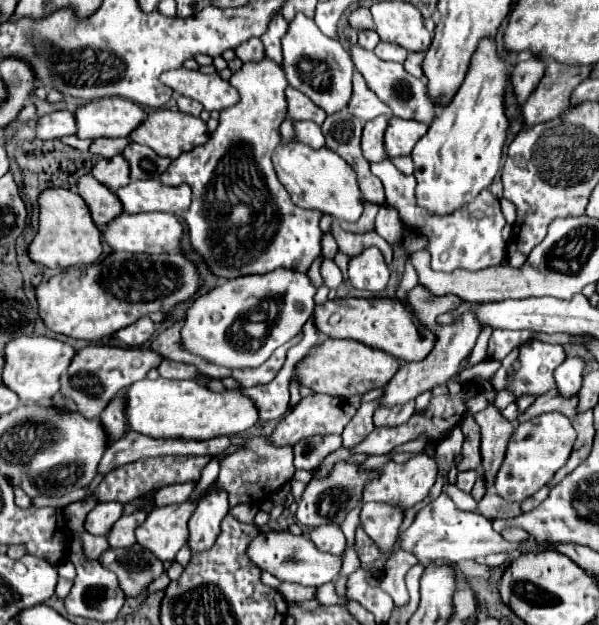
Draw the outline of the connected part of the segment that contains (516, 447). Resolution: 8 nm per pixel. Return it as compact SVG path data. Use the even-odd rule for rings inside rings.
M557 411L543 413L541 417L533 417L533 421L519 423L513 429L513 437L507 445L505 461L497 473L495 491L503 499L515 501L515 503L521 503L533 493L537 493L555 475L555 471L567 463L575 437L577 433L573 433L571 421Z

